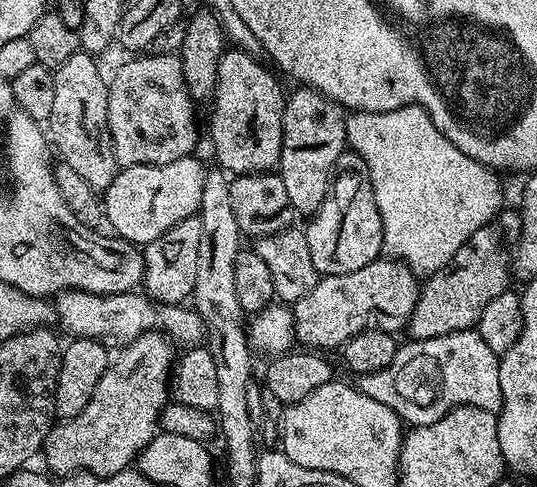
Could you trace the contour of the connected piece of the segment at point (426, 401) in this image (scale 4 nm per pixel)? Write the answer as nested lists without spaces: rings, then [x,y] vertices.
[[[477,329],[435,339],[410,339],[399,346],[396,357],[384,369],[357,376],[356,386],[380,405],[388,405],[410,427],[432,425],[457,407],[479,407],[497,413],[502,410],[499,358],[484,345]]]

